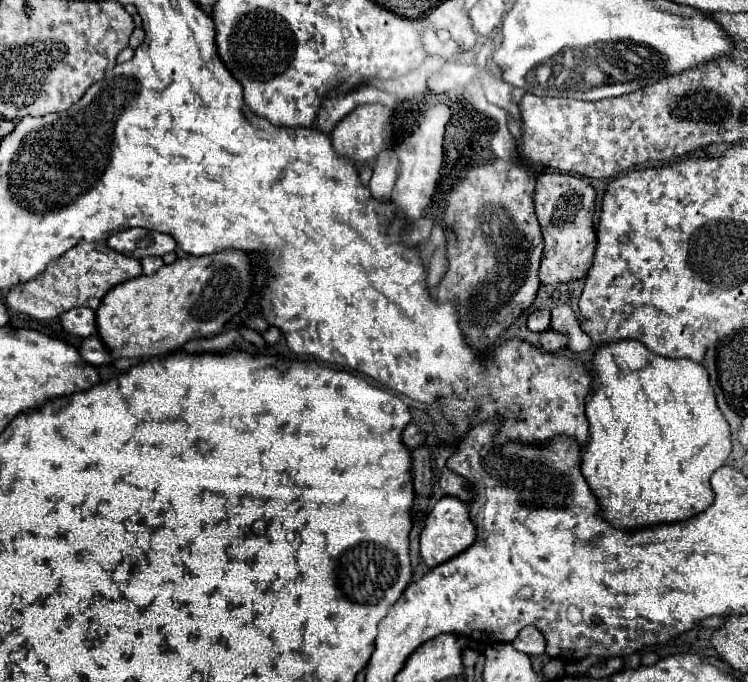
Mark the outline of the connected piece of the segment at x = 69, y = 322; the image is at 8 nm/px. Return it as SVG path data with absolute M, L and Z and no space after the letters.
M73 308L61 316L61 324L65 332L75 334L75 336L93 336L97 334L95 328L95 310L91 308Z

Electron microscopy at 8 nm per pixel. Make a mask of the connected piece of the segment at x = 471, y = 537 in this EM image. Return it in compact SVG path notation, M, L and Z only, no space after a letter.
M443 496L435 508L429 512L425 520L425 528L421 532L421 558L429 568L435 568L449 558L463 552L467 546L475 542L475 526L469 518L469 506L457 498Z

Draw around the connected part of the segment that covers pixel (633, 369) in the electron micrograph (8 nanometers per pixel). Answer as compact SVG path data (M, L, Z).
M617 340L617 342L607 342L601 348L597 348L597 352L593 356L591 376L593 376L591 392L589 392L587 404L585 404L585 414L589 420L589 442L583 448L581 472L583 472L583 476L587 476L587 482L591 484L591 490L595 492L595 496L599 496L599 504L601 504L605 520L609 520L617 528L639 528L639 526L659 524L659 522L687 520L687 518L703 512L713 500L709 478L717 468L723 466L723 462L731 454L731 428L729 428L725 416L721 414L721 410L717 408L715 392L709 384L707 370L699 362L693 362L693 360L685 360L685 358L673 360L673 358L659 356L637 340Z

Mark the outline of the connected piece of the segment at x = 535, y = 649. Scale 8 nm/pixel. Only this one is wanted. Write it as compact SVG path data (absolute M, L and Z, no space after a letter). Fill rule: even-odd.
M525 626L511 644L515 650L525 652L529 656L537 656L545 652L545 638L535 626Z

